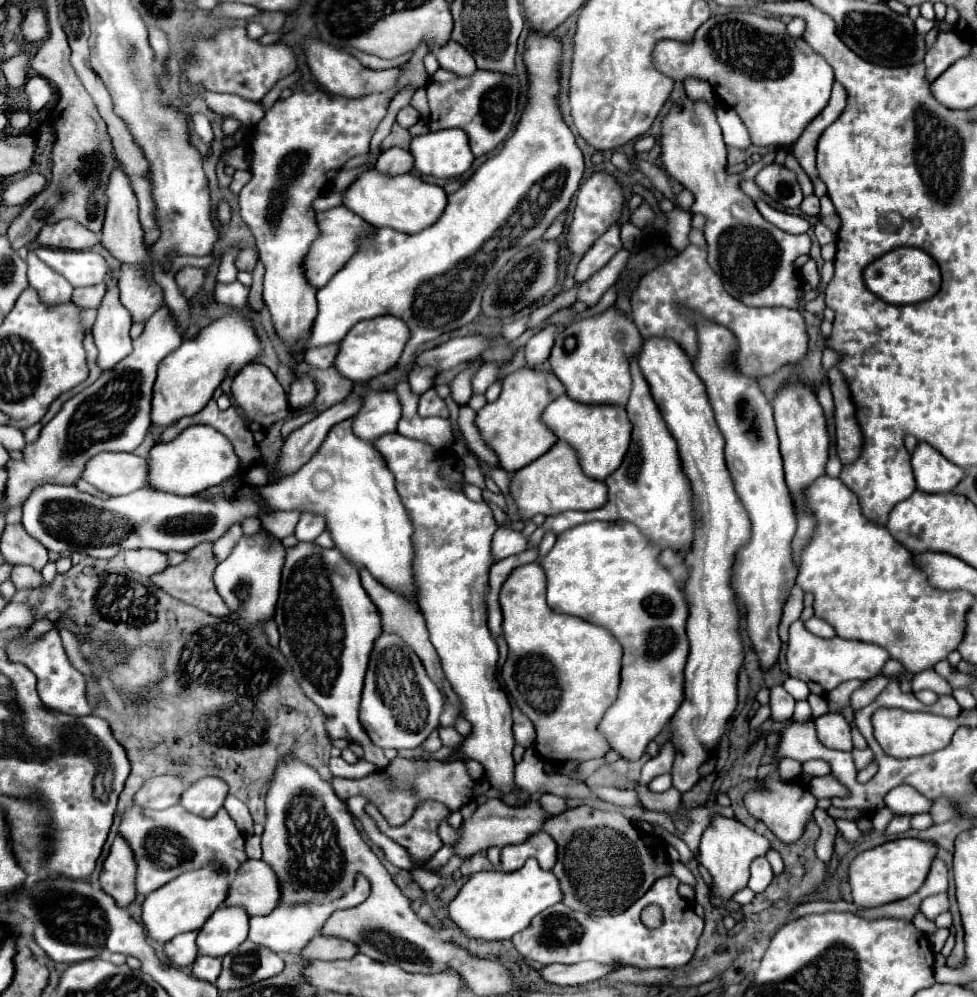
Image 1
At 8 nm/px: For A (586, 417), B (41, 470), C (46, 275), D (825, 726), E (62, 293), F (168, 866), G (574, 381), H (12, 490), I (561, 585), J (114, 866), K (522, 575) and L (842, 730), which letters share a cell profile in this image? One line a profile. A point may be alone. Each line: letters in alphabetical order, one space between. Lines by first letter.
A
B H
C E
D L
F
G
I
J
K

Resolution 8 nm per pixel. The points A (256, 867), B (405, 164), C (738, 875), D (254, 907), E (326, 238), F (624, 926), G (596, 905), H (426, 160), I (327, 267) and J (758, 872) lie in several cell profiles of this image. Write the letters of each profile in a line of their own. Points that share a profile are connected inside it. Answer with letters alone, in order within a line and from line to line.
A D
B
C
E I
F
G
H
J

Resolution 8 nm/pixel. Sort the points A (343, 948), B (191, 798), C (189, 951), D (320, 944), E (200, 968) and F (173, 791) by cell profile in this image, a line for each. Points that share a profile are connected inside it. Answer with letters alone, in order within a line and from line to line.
A D
B
C
E
F

